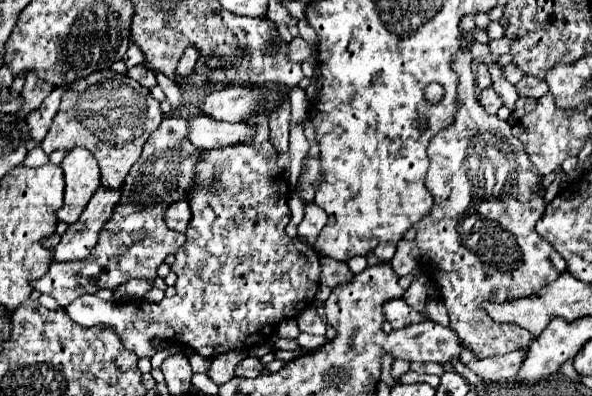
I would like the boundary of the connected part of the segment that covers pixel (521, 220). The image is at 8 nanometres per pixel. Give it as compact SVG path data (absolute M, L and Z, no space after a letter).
M460 49L452 57L452 69L458 75L458 113L454 115L454 123L448 129L442 129L428 145L428 171L426 171L426 187L434 197L432 211L422 217L414 229L414 243L420 249L420 265L424 275L438 287L442 301L450 315L450 329L454 329L476 353L476 357L492 357L504 355L512 349L524 349L532 343L532 337L524 333L518 325L496 325L492 319L480 309L482 301L508 301L512 297L528 297L538 293L546 283L558 279L566 269L566 261L536 233L536 223L544 215L544 193L534 193L534 187L540 183L540 177L528 169L528 155L520 141L514 139L512 127L480 109L476 99L474 75L470 69L472 55L468 49Z

